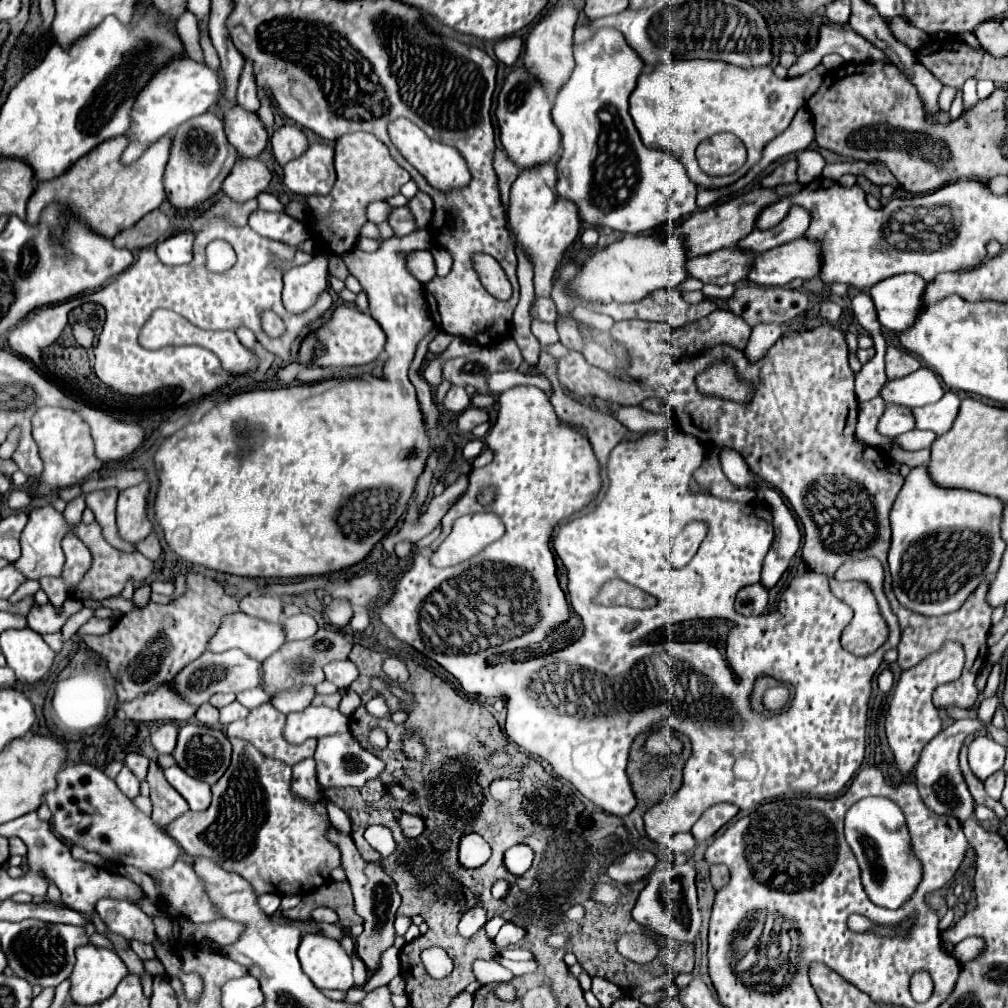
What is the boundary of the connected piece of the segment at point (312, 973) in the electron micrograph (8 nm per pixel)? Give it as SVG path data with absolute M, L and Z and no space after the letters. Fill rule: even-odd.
M307 934L301 938L297 958L303 972L319 990L349 990L355 986L351 960L337 940L321 934Z

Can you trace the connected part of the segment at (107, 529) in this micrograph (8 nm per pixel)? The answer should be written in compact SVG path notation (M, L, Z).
M103 490L103 492L87 494L87 506L93 510L95 520L101 524L107 542L111 542L115 548L123 552L133 552L135 548L131 548L131 544L123 544L123 540L119 540L117 536L115 502L117 502L117 490Z

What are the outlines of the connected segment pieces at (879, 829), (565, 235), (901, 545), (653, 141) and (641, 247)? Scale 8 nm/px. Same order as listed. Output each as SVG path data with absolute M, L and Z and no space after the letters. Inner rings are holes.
M877 796L855 802L845 816L845 838L861 866L861 880L871 900L885 908L899 908L919 884L921 874L919 862L907 852L905 816L899 806L889 798Z
M555 160L539 164L535 168L523 168L511 186L511 202L507 212L511 228L517 234L517 242L525 248L525 252L533 260L535 296L539 298L551 296L555 270L563 258L563 252L577 238L581 228L579 208L557 194L557 178L559 176L555 168Z
M915 466L909 470L901 492L891 510L891 548L889 548L889 568L893 576L893 592L901 606L923 614L941 616L955 612L959 604L987 578L993 576L1001 566L1001 556L1007 542L1001 538L1003 502L997 496L939 486L925 466Z
M677 60L671 64L659 64L639 76L637 88L629 98L629 114L647 148L663 148L671 152L699 188L721 190L735 184L761 160L767 142L789 128L795 112L821 86L823 74L827 74L827 68L817 64L803 76L779 80L771 66L739 68L713 60ZM771 94L779 96L775 104L769 102ZM719 132L733 132L741 138L747 148L747 164L737 174L705 176L695 160L695 148L703 138Z
M641 234L625 236L609 244L605 250L593 254L581 268L571 288L579 300L599 302L639 302L659 288L679 288L689 278L687 272L689 248L681 234Z

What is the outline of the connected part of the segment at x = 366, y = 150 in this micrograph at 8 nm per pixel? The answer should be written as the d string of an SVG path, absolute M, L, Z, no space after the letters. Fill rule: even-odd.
M351 132L335 142L335 172L337 180L327 196L313 194L305 196L303 200L311 212L309 226L319 246L343 256L355 248L361 228L367 224L367 206L371 202L389 200L391 196L399 194L401 186L411 180L411 176L391 158L387 146L367 132Z

